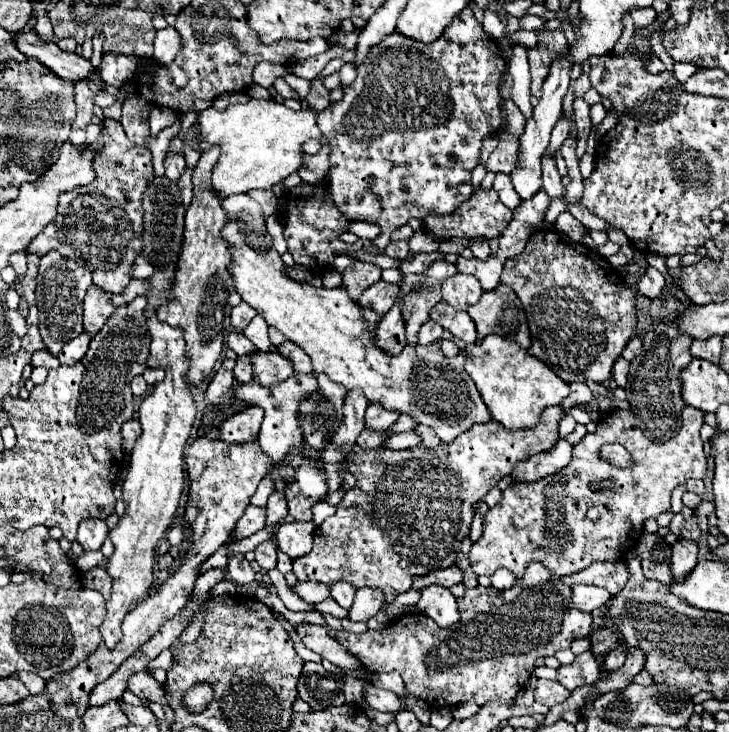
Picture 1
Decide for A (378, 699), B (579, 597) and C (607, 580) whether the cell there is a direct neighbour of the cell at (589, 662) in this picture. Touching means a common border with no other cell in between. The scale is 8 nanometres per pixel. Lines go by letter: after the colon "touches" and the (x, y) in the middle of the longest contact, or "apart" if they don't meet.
A: apart
B: apart
C: apart

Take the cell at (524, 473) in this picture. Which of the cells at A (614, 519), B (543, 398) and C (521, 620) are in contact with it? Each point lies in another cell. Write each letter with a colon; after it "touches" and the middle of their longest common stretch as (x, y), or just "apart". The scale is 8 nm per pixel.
A: touches (548, 474)
B: apart
C: apart

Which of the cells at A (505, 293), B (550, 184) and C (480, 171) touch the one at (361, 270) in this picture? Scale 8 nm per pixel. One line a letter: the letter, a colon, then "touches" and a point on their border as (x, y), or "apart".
A: apart
B: apart
C: apart

